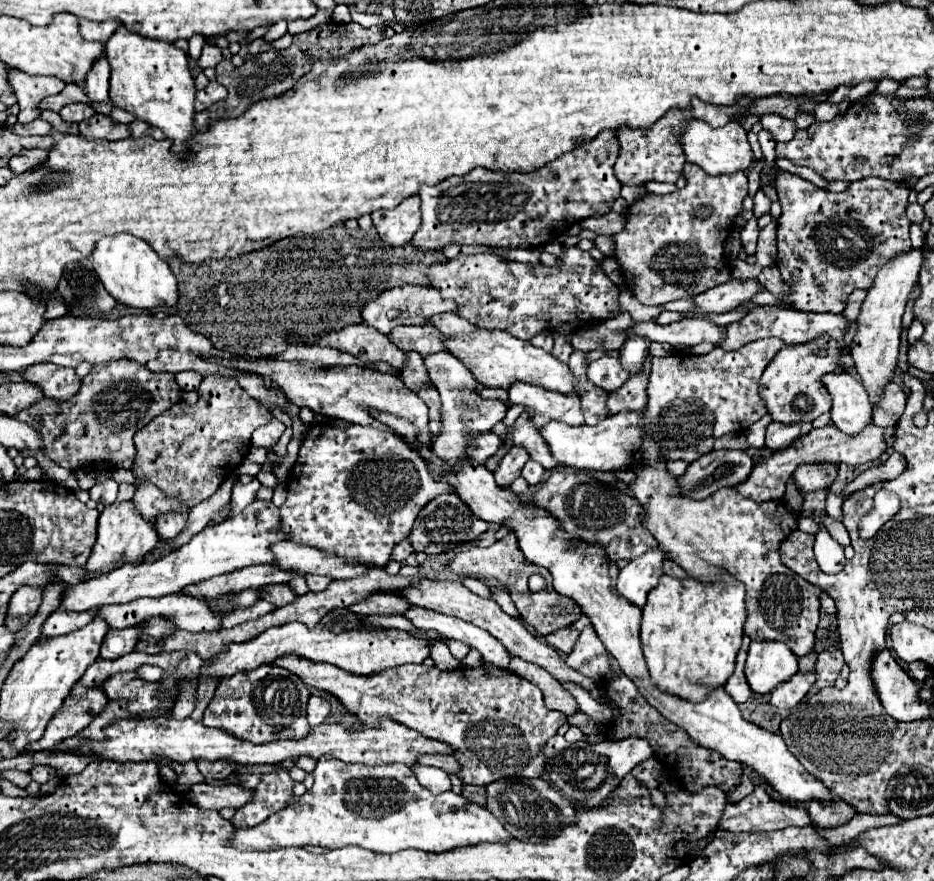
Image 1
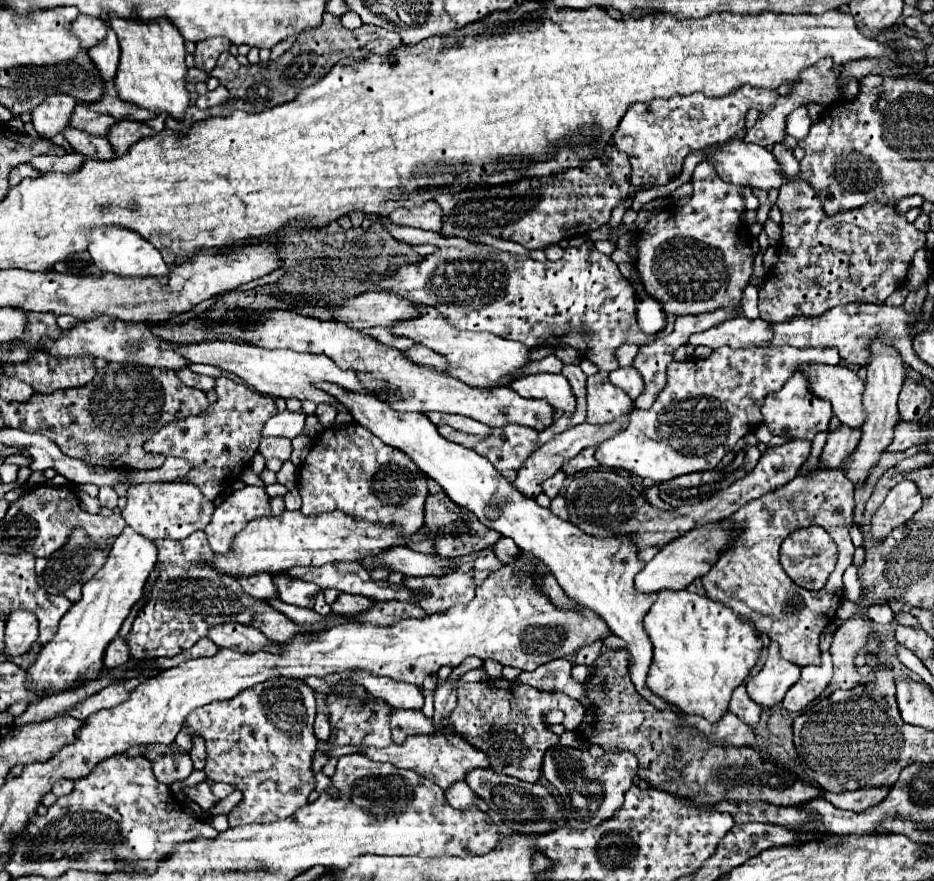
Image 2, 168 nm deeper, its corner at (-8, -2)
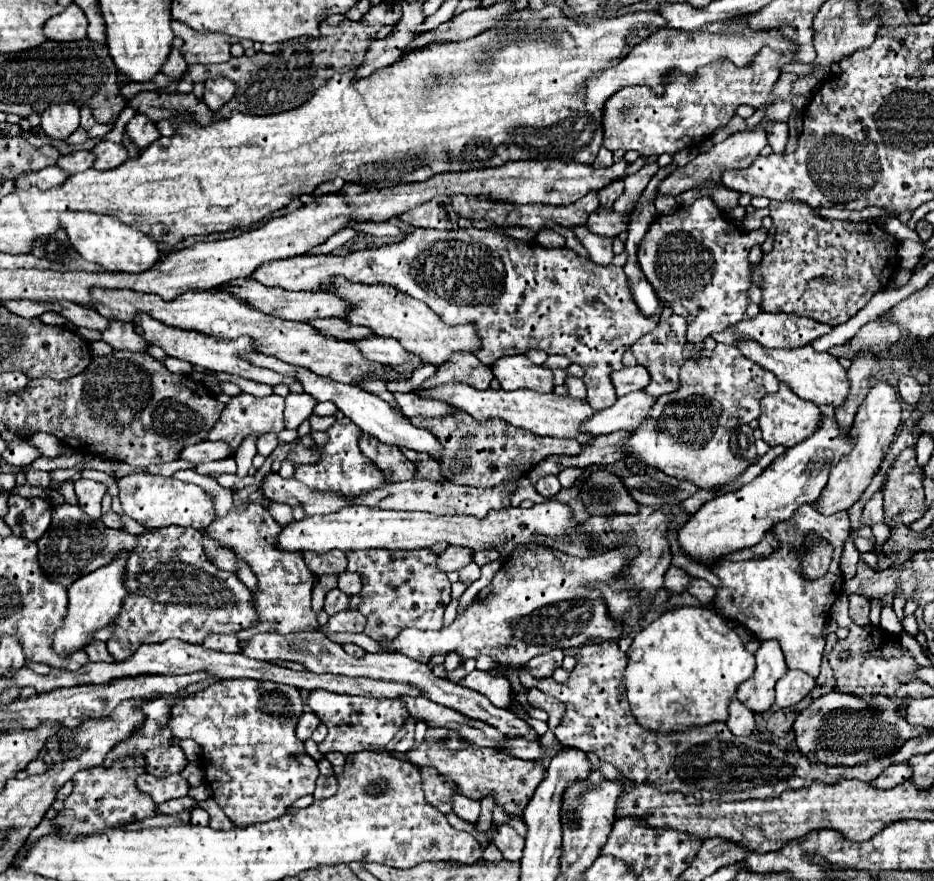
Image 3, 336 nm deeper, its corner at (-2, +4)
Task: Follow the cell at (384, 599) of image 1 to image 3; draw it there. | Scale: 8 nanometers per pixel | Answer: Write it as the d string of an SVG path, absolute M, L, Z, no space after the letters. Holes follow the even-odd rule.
M335 588L325 596L325 606L323 608L325 608L325 612L329 616L333 616L333 614L337 614L341 610L347 610L347 604L349 604L349 596L343 594L339 588Z

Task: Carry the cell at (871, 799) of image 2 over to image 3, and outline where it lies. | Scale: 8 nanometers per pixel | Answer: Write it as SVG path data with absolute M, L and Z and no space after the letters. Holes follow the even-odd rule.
M901 762L901 764L893 764L889 766L877 780L869 782L875 788L893 788L905 780L909 780L913 774L913 768L909 768L909 762Z

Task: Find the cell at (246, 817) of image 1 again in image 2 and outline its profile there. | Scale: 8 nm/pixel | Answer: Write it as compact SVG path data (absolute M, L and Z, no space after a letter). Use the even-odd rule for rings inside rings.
M271 678L255 684L235 698L211 702L191 712L185 720L189 734L201 734L207 746L205 774L209 780L235 784L243 792L243 800L229 812L229 826L243 826L255 822L275 822L291 816L297 808L307 804L311 790L315 788L315 776L311 772L311 760L317 750L317 736L313 734L315 720L315 696L311 688L299 678Z

